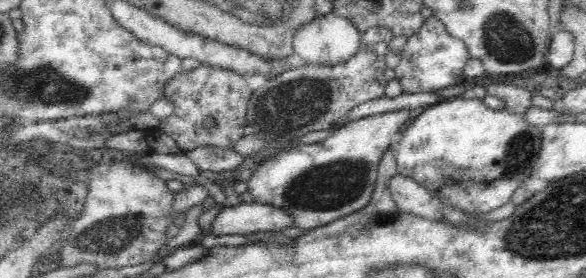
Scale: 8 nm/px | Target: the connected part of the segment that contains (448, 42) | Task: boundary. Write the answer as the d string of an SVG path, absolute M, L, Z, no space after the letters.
M431 16L421 29L407 37L401 60L393 69L397 82L401 84L401 93L433 92L449 85L459 85L463 78L463 65L469 59L467 46L451 36L441 20Z

